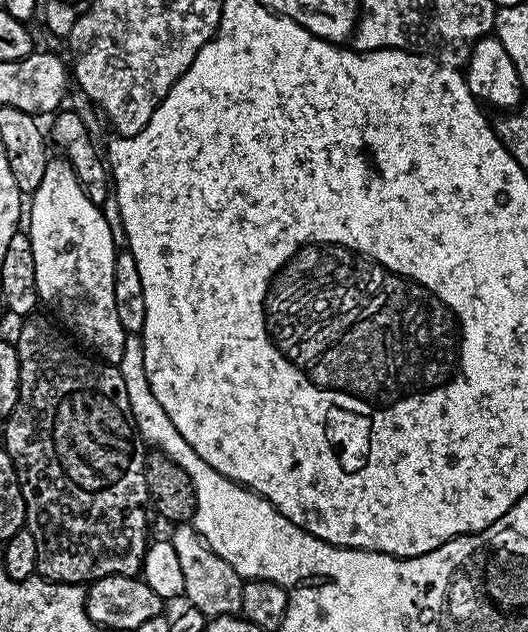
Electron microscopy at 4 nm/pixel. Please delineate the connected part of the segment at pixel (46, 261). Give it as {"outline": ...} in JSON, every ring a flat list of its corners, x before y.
{"outline":[[63,159,49,160,46,175,42,175,42,183,30,194,30,201,32,210,26,213,26,232,30,247,34,247,34,283,41,302,56,312,55,320,77,342,85,341,89,345,87,348,99,360,119,366,126,334,122,323,118,323,118,307,114,307,114,267,118,246,104,218,105,210,93,203,90,195,86,195,78,175,74,175,70,163]]}

